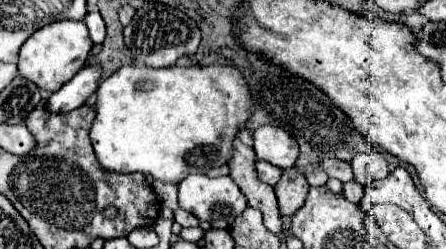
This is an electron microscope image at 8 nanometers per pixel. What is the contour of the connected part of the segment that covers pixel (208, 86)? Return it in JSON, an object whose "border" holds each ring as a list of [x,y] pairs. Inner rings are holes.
{"border":[[[127,65],[99,83],[95,91],[95,121],[89,137],[101,169],[115,173],[145,173],[163,183],[181,183],[191,173],[207,173],[231,157],[231,141],[251,115],[247,83],[235,67],[137,67]]]}

